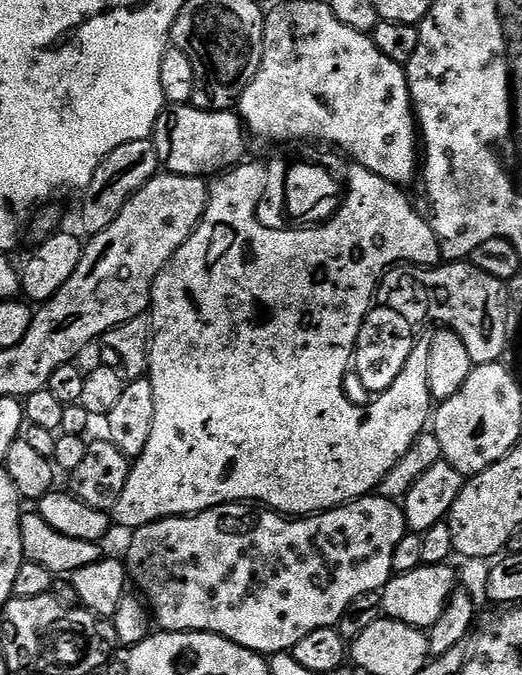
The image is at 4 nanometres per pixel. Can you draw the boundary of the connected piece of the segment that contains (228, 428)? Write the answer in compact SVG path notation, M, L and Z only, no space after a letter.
M244 162L239 166L217 175L211 181L208 189L208 205L204 211L204 216L200 220L198 227L192 231L190 238L183 244L174 254L174 258L170 258L170 262L158 274L158 278L152 287L152 302L150 305L150 315L152 318L152 347L148 349L148 371L147 379L152 381L154 386L154 430L150 430L150 442L146 442L146 450L138 457L135 457L134 463L128 469L128 485L126 490L122 490L122 498L113 506L110 516L113 521L116 520L122 527L127 530L135 530L152 524L156 520L165 520L171 516L197 516L199 512L205 512L211 508L216 508L220 504L234 504L237 502L255 502L257 505L263 506L268 510L279 510L283 515L289 518L303 518L311 516L321 510L329 508L341 508L343 504L350 504L353 500L358 500L362 496L375 493L380 487L382 478L386 478L386 474L390 474L390 470L394 470L394 466L398 462L398 458L402 458L402 454L406 454L406 450L410 450L420 433L425 431L427 422L434 412L434 401L430 394L430 354L427 350L412 351L409 360L405 364L405 368L393 385L378 396L380 408L375 406L364 407L362 405L354 405L347 400L347 396L343 390L344 376L353 367L353 352L356 348L356 339L358 338L359 328L363 324L368 311L373 307L374 297L378 292L378 278L383 277L389 270L395 269L397 266L435 266L441 263L442 257L440 247L438 246L438 238L434 238L434 230L430 230L427 219L423 215L421 217L414 209L408 205L408 200L404 197L405 189L400 186L393 186L388 180L384 180L378 174L367 172L362 167L355 167L348 173L348 186L350 199L348 199L348 208L344 208L344 212L340 212L340 217L332 224L328 224L328 228L320 228L320 232L264 232L264 228L260 228L260 224L256 224L256 220L252 220L252 208L256 204L256 196L260 196L260 183L262 177L260 172L256 172L255 162Z

